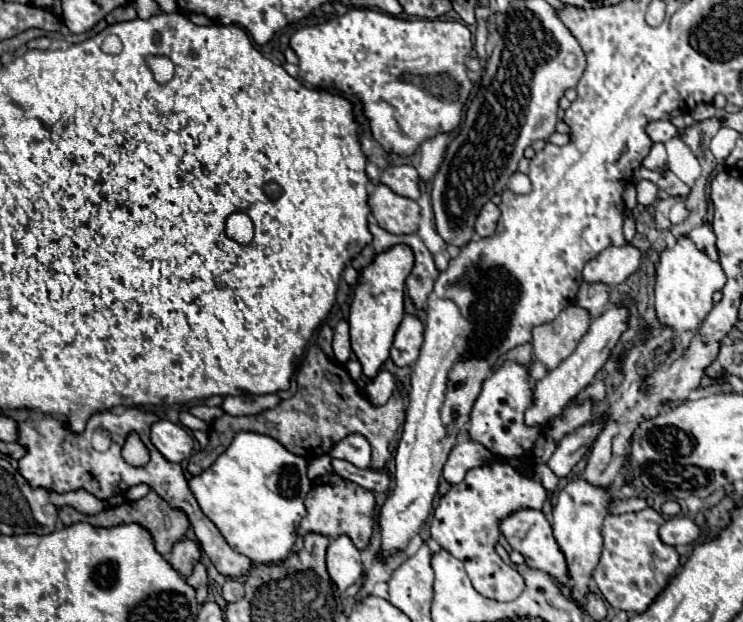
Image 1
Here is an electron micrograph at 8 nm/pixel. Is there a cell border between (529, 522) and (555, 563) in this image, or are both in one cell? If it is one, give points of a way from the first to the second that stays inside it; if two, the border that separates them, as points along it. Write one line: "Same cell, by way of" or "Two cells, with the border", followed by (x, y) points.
Same cell, by way of (537, 515), (547, 552)

